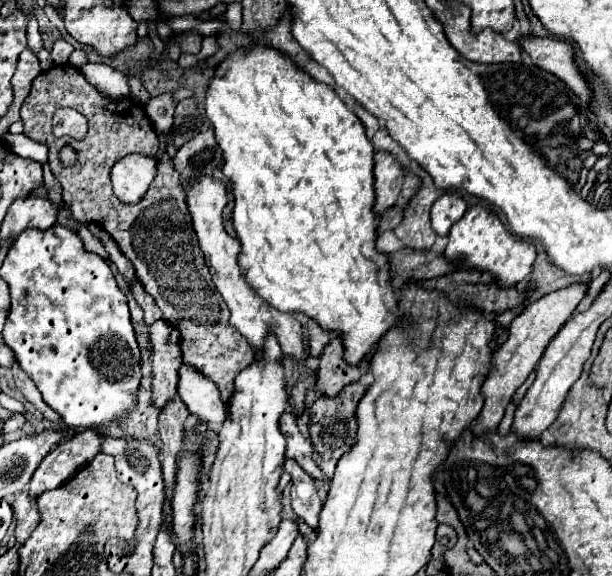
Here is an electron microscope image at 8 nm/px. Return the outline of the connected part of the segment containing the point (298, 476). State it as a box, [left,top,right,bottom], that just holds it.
[284,458,322,530]

